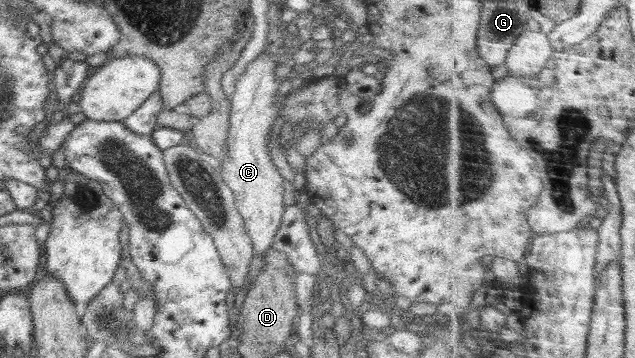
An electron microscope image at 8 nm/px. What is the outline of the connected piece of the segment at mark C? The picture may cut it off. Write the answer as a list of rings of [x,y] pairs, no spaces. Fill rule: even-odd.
[[[263,51],[245,66],[244,72],[237,78],[230,101],[226,159],[220,162],[220,173],[225,184],[233,191],[236,209],[244,220],[247,236],[253,242],[249,281],[254,281],[265,268],[263,256],[269,248],[273,248],[273,238],[279,230],[278,226],[282,224],[285,210],[284,178],[273,163],[267,147],[271,126],[280,114],[282,104],[278,92],[280,82],[275,75],[277,64],[271,54]]]

